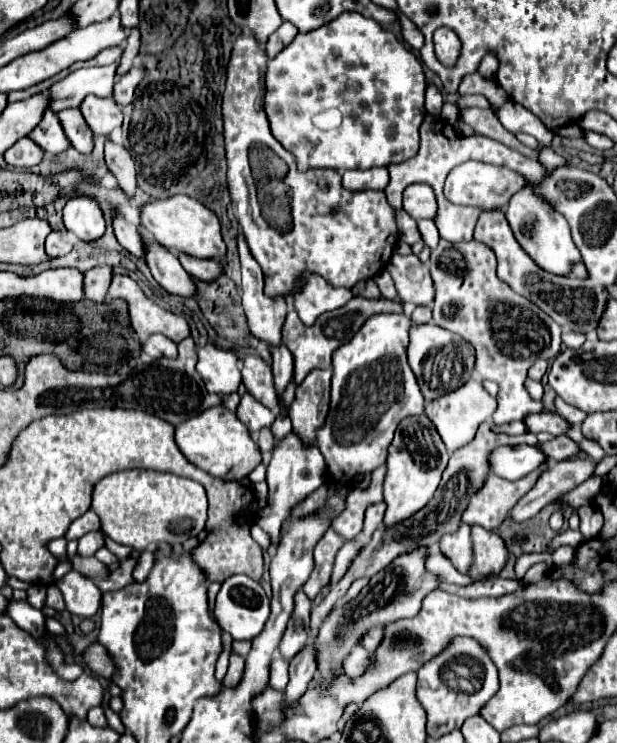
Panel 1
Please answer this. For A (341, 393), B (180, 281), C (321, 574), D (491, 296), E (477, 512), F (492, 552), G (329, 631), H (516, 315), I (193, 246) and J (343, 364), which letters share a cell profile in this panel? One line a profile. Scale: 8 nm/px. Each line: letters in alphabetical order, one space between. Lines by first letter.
A J
B
C
D H
E
F
G
I

